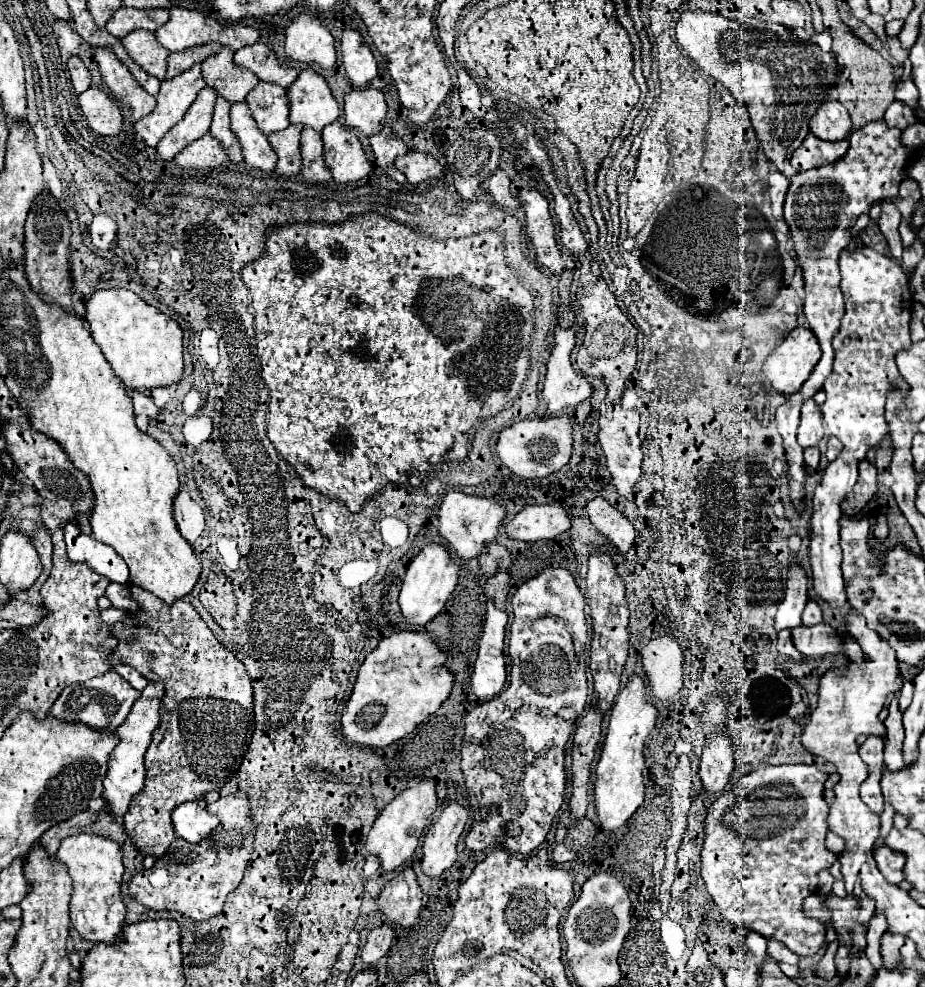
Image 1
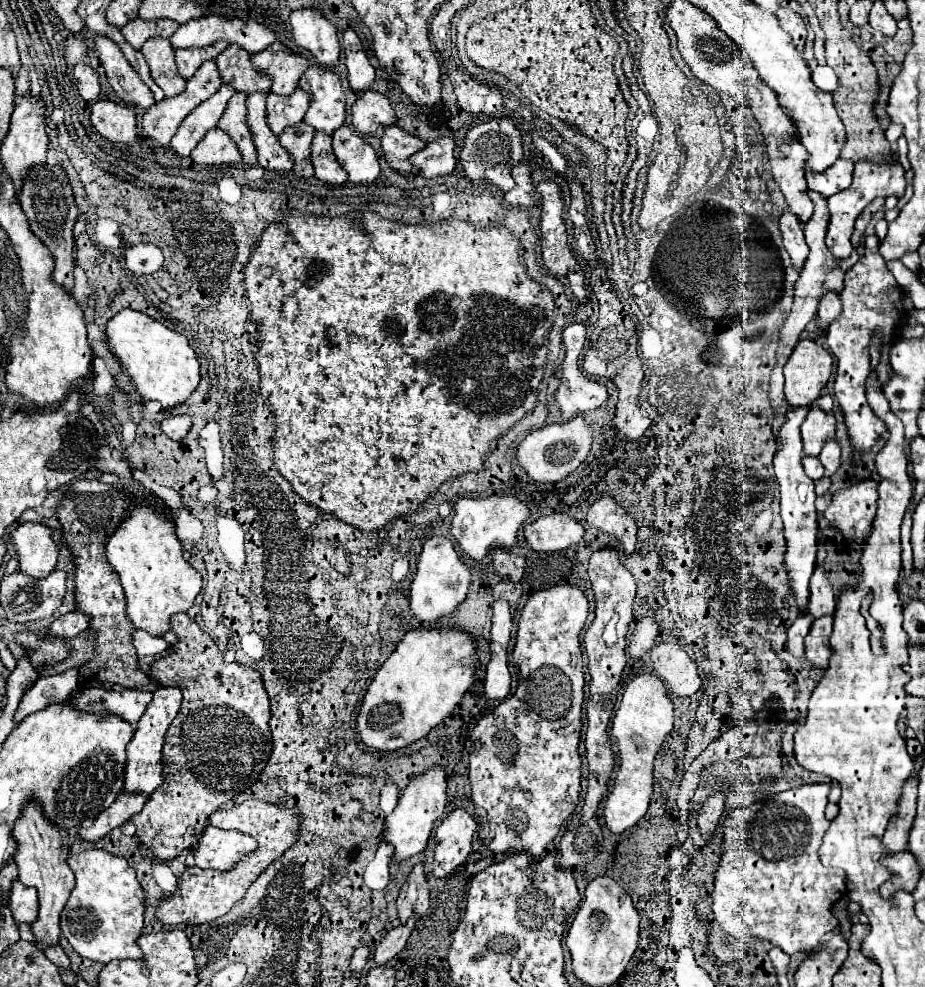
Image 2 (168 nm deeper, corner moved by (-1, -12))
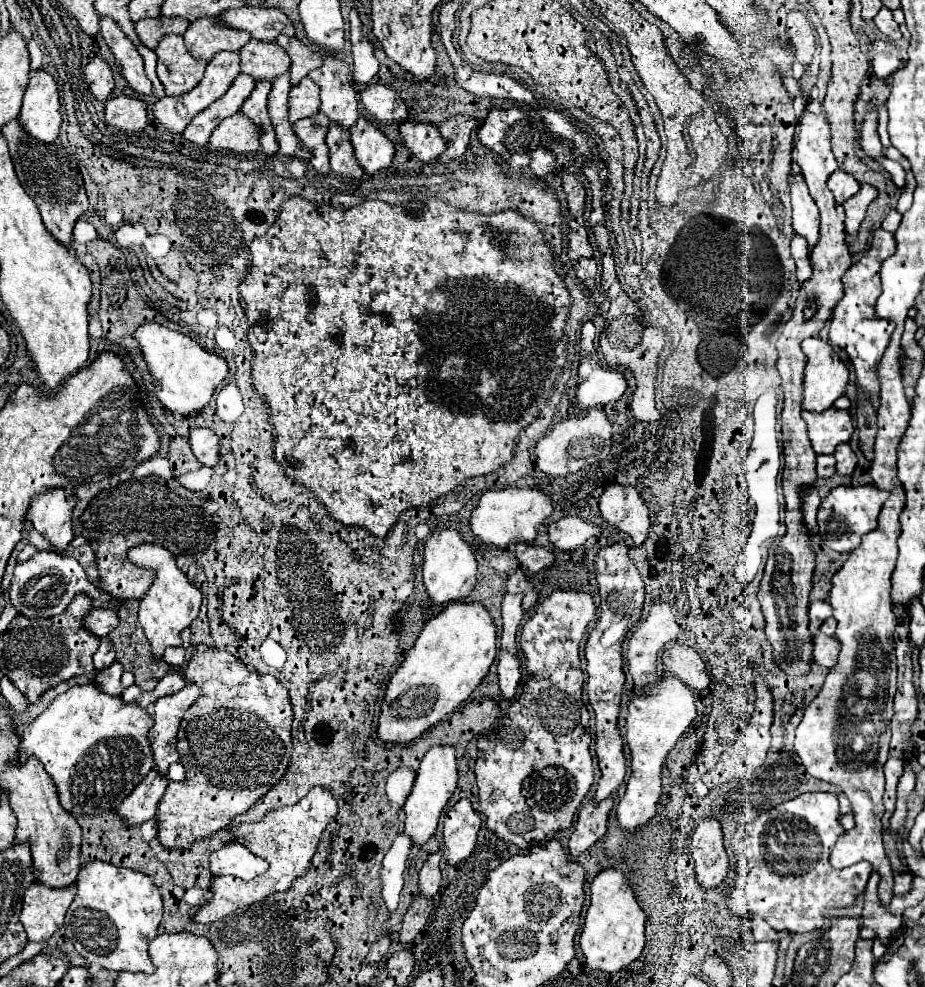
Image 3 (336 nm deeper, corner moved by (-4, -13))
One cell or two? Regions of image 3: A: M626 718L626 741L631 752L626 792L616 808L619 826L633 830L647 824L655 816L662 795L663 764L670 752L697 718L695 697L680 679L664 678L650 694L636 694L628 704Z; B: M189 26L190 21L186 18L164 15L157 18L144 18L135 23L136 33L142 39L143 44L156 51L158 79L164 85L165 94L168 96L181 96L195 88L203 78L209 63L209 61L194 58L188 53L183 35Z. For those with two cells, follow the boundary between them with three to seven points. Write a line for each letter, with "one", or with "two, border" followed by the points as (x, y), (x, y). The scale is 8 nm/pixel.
A: one
B: two, border (182, 35), (169, 33), (157, 44), (155, 49)

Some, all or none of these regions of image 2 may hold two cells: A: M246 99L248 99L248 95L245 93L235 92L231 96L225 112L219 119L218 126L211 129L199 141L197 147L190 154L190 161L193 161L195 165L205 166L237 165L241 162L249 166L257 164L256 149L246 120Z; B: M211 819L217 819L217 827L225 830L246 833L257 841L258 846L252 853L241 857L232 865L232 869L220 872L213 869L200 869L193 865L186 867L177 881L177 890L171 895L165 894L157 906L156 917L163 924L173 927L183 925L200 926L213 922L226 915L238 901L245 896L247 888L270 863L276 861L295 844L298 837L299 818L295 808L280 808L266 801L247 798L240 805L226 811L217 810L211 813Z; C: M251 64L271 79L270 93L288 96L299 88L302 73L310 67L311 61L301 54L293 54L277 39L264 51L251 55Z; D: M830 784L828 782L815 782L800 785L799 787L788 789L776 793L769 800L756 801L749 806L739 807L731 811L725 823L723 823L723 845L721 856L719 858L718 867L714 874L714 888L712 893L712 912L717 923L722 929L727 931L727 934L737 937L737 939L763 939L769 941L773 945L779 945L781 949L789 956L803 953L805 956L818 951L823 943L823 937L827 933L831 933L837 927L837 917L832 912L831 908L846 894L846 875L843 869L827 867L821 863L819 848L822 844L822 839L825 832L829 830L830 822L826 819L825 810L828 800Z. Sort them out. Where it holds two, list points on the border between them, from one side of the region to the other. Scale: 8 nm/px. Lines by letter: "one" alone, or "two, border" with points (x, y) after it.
A: two, border (218, 125), (234, 143), (240, 152), (242, 161)
B: one
C: one
D: one

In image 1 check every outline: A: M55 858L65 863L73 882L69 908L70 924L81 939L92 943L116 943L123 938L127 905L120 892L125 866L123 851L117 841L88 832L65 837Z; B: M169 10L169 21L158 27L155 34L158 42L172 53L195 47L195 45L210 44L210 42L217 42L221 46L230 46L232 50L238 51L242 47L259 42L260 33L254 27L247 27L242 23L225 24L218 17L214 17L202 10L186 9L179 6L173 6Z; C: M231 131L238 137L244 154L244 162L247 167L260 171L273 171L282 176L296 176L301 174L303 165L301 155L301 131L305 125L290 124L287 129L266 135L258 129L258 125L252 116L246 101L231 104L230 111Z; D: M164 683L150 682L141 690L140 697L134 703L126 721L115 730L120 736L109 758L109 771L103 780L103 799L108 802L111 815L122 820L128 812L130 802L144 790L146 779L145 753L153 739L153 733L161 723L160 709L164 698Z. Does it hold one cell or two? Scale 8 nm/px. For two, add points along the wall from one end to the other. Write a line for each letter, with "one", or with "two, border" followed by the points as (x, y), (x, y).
A: one
B: one
C: two, border (267, 136), (267, 141), (277, 157), (273, 170)
D: one

